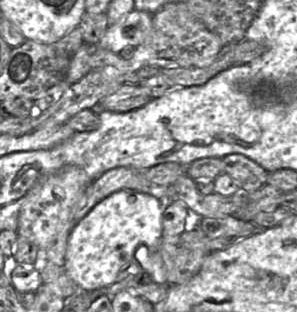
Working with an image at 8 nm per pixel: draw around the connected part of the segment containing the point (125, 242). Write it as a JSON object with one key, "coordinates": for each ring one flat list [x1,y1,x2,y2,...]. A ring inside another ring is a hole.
{"coordinates":[[122,189,109,195,96,204,71,229,68,236,64,262,67,274,76,282,81,290,92,291,109,286,126,278,129,274,137,272,137,268,142,267,142,264,136,258,136,250,141,245,145,245,152,252,160,246,162,241,163,210,164,206,159,199,132,189]]}

